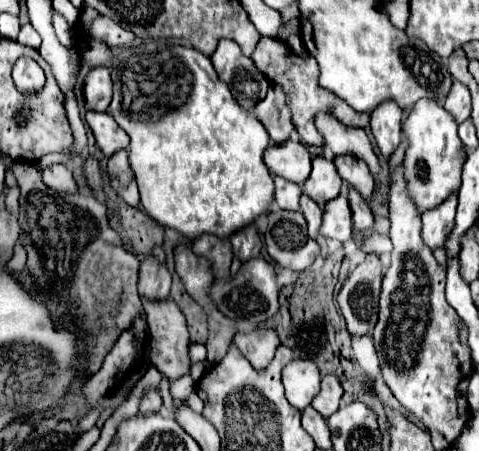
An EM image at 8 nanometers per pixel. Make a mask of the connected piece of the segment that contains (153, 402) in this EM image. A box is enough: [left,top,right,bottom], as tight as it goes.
[140,388,162,414]

